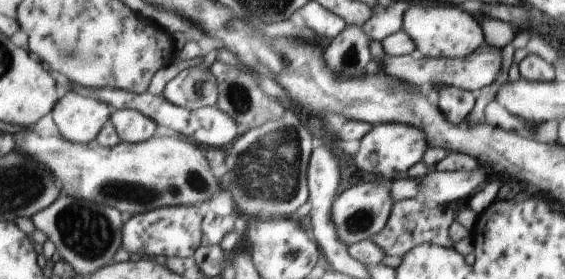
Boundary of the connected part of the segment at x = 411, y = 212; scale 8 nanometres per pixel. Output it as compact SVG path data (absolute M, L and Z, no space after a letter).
M419 198L406 199L406 201L394 202L393 210L380 234L373 235L373 240L386 256L405 257L413 247L421 244L434 243L442 247L452 247L452 239L448 229L454 223L456 215L452 211L452 205L438 205L433 209L426 205Z

